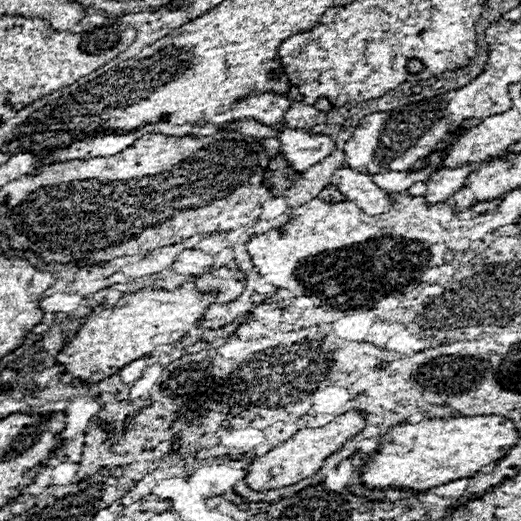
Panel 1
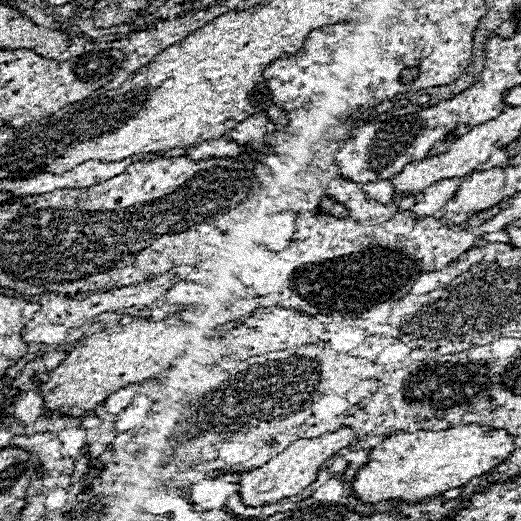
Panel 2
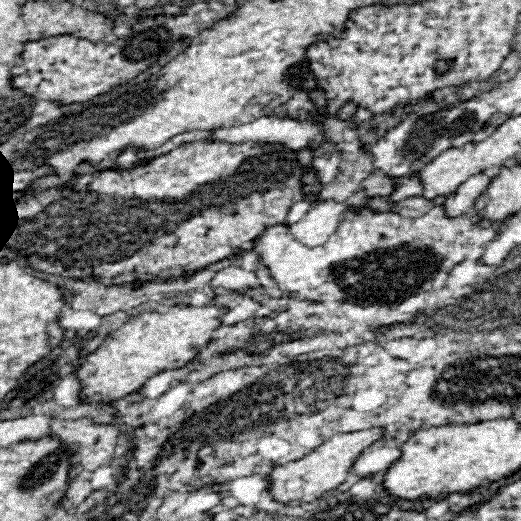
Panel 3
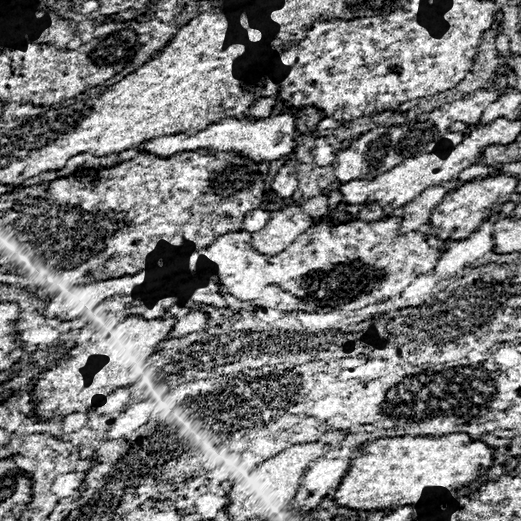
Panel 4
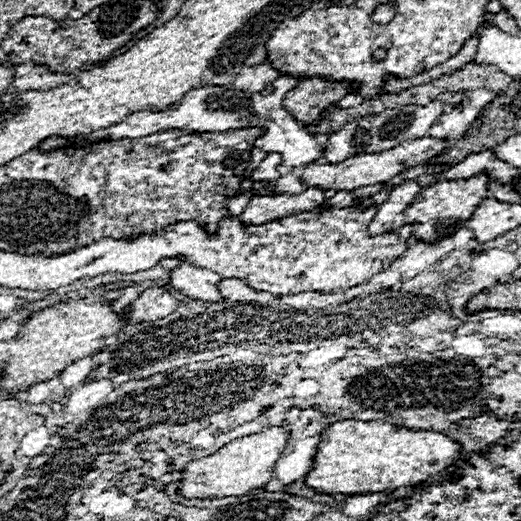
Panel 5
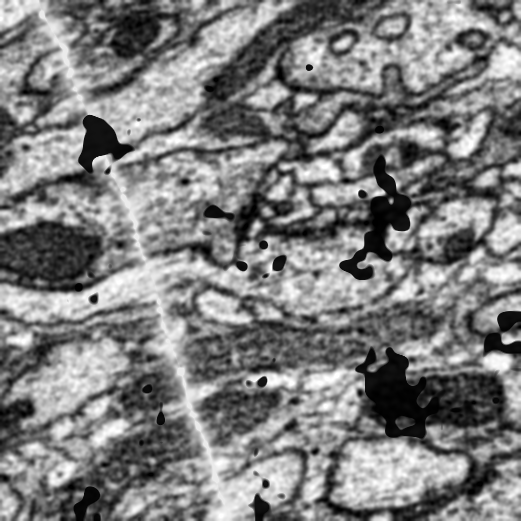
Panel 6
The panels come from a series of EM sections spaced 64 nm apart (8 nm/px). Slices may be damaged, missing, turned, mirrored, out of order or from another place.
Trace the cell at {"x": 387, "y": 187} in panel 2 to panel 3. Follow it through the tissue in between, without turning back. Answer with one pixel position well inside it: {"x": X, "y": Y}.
{"x": 409, "y": 187}

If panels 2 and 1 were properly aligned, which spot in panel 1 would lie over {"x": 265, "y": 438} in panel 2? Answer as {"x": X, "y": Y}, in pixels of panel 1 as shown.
{"x": 268, "y": 427}

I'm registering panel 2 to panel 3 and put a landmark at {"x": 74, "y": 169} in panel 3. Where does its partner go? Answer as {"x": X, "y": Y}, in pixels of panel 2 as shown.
{"x": 34, "y": 186}

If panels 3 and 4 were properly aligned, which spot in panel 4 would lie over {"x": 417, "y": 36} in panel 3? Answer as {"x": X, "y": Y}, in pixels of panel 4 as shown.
{"x": 377, "y": 46}

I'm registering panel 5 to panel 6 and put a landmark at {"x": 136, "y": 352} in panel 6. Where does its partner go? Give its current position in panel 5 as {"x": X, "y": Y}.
{"x": 113, "y": 319}

